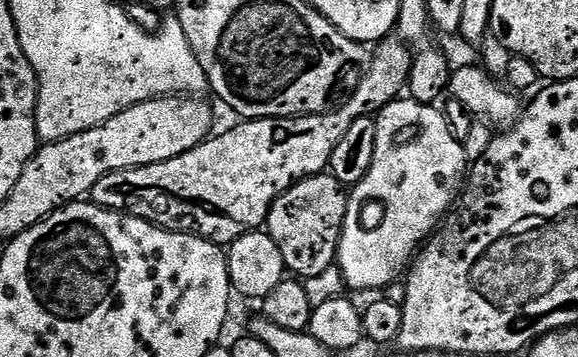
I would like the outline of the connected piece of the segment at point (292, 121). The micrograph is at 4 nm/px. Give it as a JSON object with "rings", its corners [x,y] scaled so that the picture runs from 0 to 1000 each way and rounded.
{"rings":[[[694,112],[675,115],[652,120],[633,204],[619,227],[616,249],[583,303],[566,308],[561,319],[517,319],[512,331],[434,331],[413,339],[413,353],[405,353],[386,375],[372,373],[339,415],[298,448],[221,471],[180,493],[180,504],[173,504],[173,515],[156,532],[154,563],[164,577],[178,577],[182,588],[230,599],[234,611],[265,622],[282,644],[334,650],[344,667],[379,683],[407,678],[419,655],[445,647],[458,625],[471,571],[488,541],[512,513],[538,499],[542,487],[559,485],[569,468],[581,403],[588,403],[595,370],[602,370],[602,359],[609,359],[616,336],[652,322],[694,266],[689,261],[702,252],[713,151],[704,120]]]}

